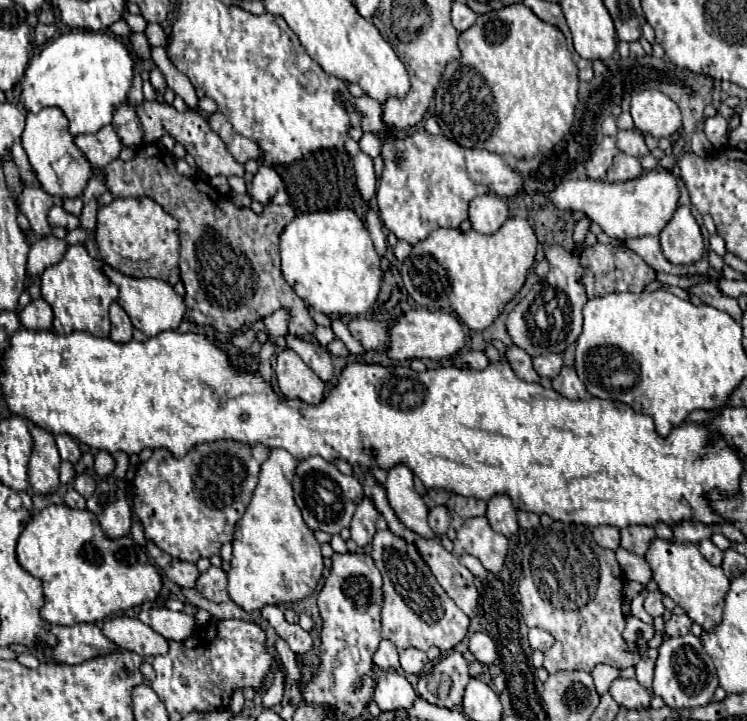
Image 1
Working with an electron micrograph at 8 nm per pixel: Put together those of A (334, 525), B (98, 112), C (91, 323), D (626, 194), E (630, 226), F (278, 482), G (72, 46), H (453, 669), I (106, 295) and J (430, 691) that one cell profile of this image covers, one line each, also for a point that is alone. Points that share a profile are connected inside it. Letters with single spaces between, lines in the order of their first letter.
A
B G
C I
D E
F
H J

